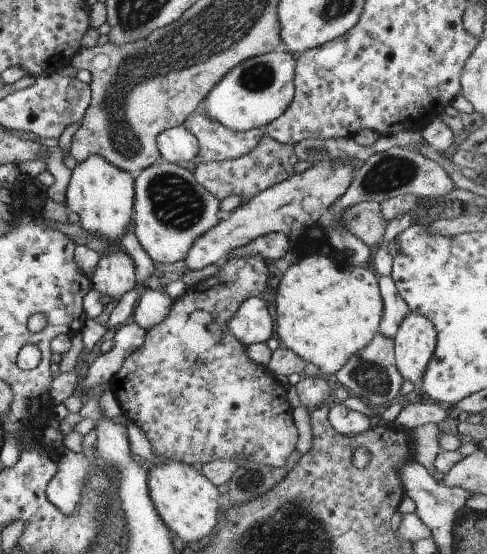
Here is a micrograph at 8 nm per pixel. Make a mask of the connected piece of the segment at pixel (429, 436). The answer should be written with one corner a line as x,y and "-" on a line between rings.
426,423
426,425
414,427
411,430
411,435
414,438
413,443
415,445
413,459
418,462
418,464
421,464
428,473
430,471
434,474
433,479
435,483
438,484
440,483
440,479
446,475
446,473
437,471
432,464
436,455
442,451
437,443
439,429
437,425

